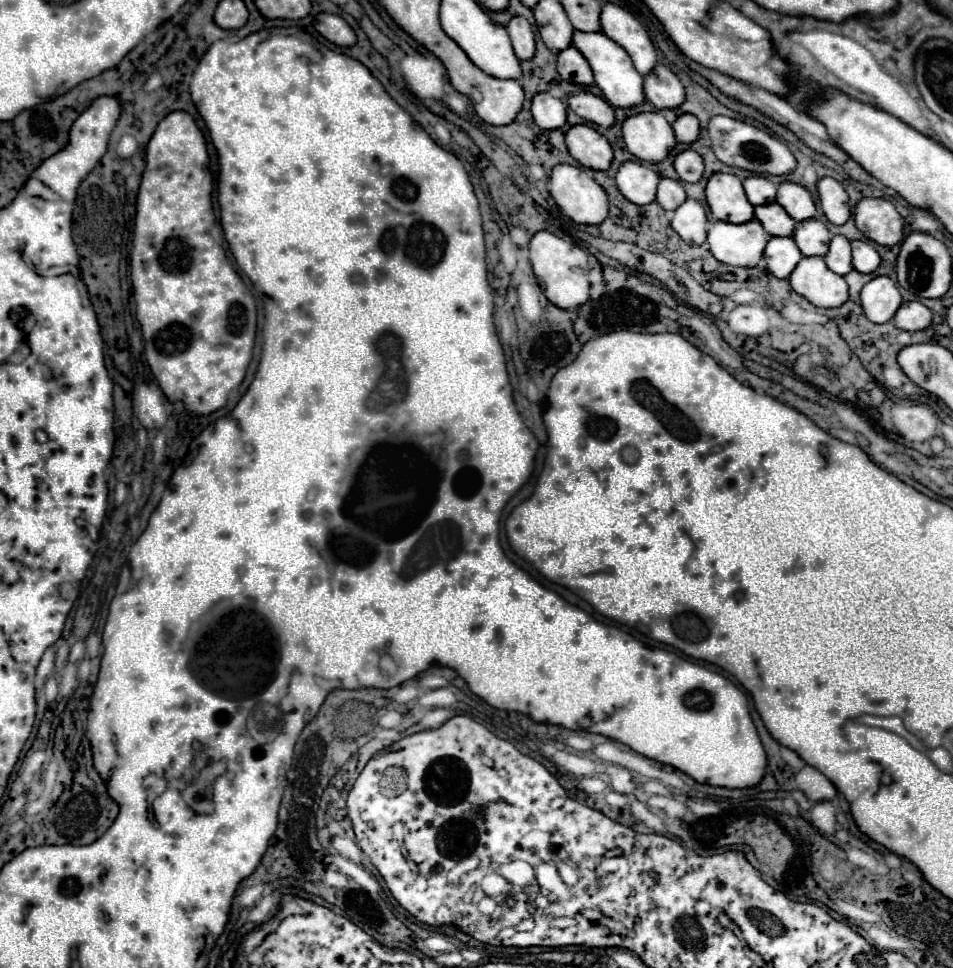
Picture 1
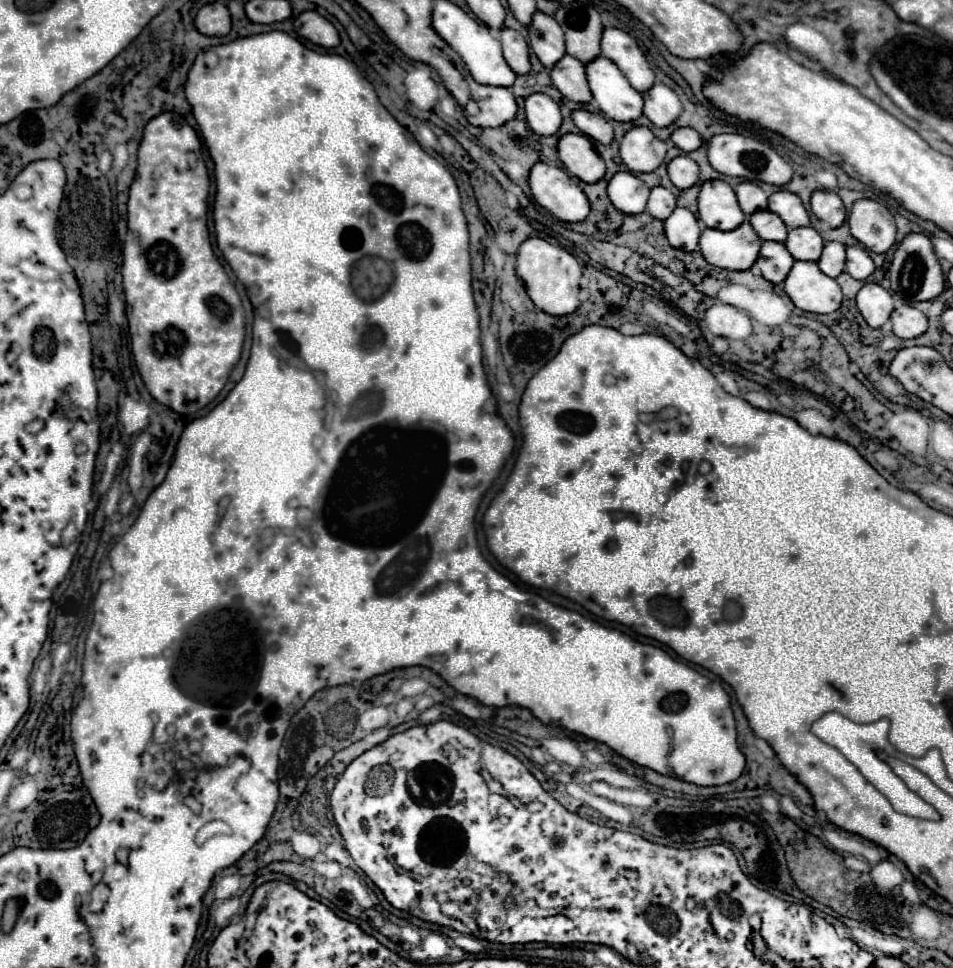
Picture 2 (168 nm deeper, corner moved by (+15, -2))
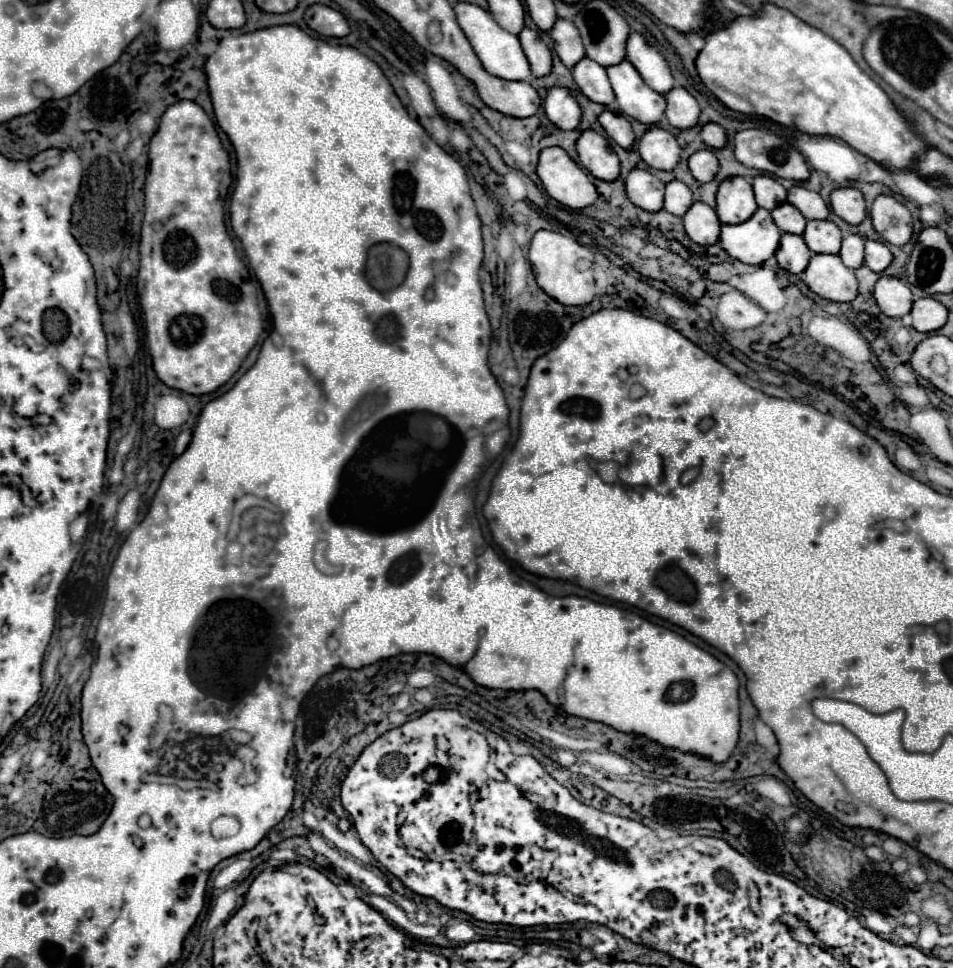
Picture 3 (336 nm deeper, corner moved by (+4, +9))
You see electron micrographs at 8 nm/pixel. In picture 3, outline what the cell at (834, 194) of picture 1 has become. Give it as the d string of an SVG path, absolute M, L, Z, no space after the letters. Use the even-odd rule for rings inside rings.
M838 188L830 196L832 210L848 224L862 224L866 218L866 202L858 188Z

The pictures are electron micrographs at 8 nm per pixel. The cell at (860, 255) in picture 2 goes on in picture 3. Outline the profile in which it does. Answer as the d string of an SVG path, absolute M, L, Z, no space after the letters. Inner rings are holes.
M866 240L866 258L864 264L874 270L874 272L882 272L890 266L892 262L892 252L888 250L888 246L884 242L878 240Z

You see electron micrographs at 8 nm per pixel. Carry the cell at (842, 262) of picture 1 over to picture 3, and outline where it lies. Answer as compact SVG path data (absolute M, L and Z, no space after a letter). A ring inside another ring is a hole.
M846 236L842 242L840 258L848 268L860 268L864 264L864 238L862 236Z

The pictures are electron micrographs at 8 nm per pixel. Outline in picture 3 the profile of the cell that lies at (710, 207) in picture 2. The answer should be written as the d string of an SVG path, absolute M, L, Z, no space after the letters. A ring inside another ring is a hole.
M742 176L724 180L716 196L716 212L722 224L742 224L756 212L752 184Z

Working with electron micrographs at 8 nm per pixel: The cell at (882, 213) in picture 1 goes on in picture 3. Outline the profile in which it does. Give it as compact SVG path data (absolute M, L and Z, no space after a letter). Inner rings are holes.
M878 196L872 210L876 232L894 246L904 246L912 238L912 216L908 208L892 196Z

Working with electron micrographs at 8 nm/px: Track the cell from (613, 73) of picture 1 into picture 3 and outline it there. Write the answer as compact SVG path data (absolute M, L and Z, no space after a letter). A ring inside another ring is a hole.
M628 60L620 66L606 68L606 72L624 116L630 116L642 124L658 124L662 120L666 112L666 98L646 86Z

